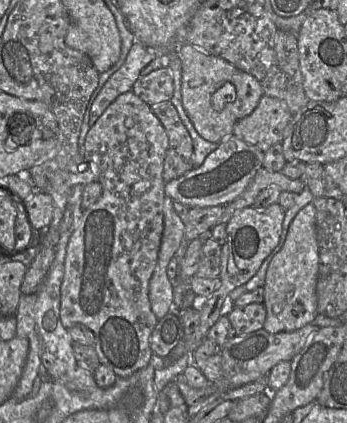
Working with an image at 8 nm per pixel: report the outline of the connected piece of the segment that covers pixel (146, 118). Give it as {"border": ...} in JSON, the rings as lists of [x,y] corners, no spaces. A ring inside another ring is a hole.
{"border":[[[132,90],[118,96],[106,108],[88,131],[84,143],[84,158],[94,163],[97,167],[97,178],[102,186],[102,194],[92,206],[84,209],[79,224],[69,240],[65,259],[65,273],[61,287],[60,319],[66,329],[70,329],[76,324],[83,324],[92,330],[95,335],[94,348],[100,363],[109,366],[118,377],[131,376],[136,371],[147,366],[154,355],[150,346],[150,337],[159,319],[151,308],[149,282],[158,261],[158,252],[164,229],[163,206],[166,195],[163,179],[163,164],[168,144],[169,140],[166,130],[152,112],[151,106],[140,99]]]}

